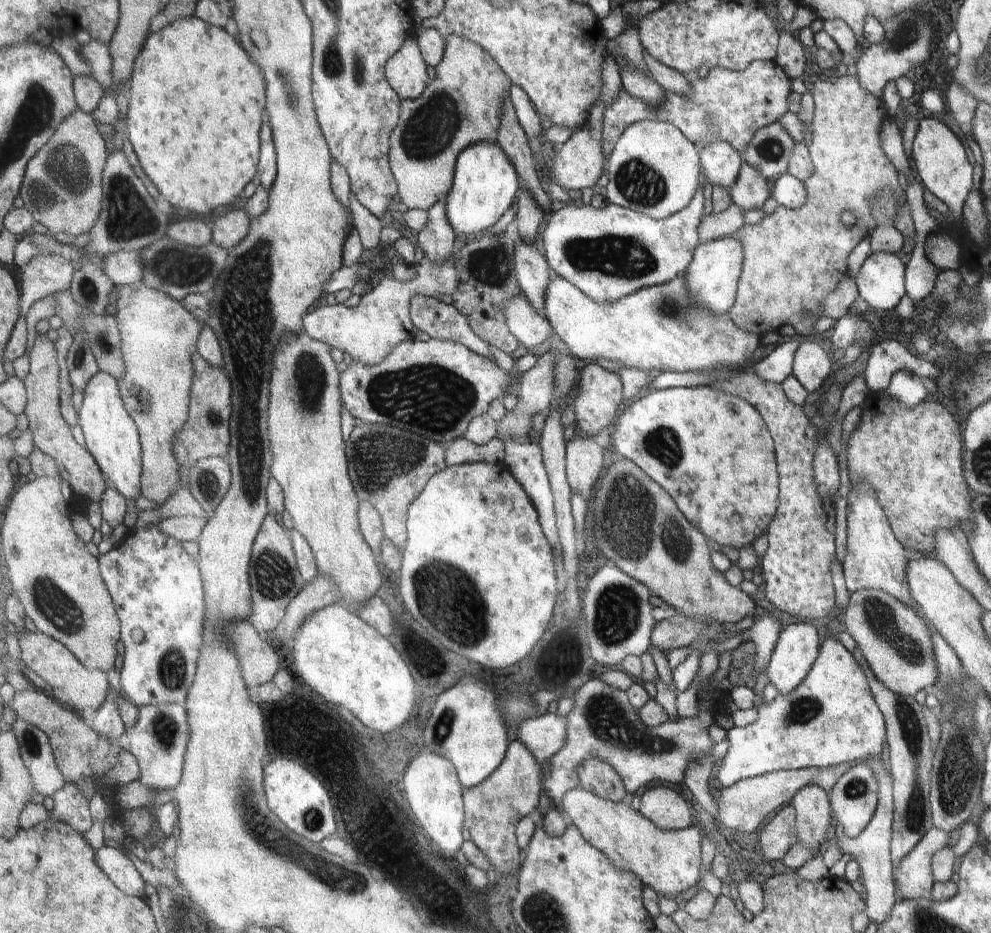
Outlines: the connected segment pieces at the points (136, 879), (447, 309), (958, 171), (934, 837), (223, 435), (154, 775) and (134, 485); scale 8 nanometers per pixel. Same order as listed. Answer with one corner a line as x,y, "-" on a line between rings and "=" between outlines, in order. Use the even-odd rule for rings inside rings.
104,846
96,850
97,864
123,892
145,899
145,879
122,850
=
416,294
412,296
410,315
414,326
431,338
464,344
477,354
494,361
489,350
490,344
474,333
469,319
456,306
445,304
437,297
=
924,117
917,121
917,129
912,142
912,160
915,164
919,182
937,200
948,206
950,212
960,218
962,204
972,188
971,165
965,157
965,150
953,133
939,120
=
932,826
899,864
892,868
894,888
899,890
899,900
930,898
934,883
930,879
930,860
934,852
947,845
947,834
=
198,352
192,356
194,379
190,400
189,420
176,434
174,453
185,470
195,466
201,459
217,457
227,459
231,452
232,431
230,423
233,410
233,385
224,369
212,365
=
179,703
148,704
140,708
140,717
126,737
126,747
139,761
142,784
155,790
175,788
182,779
185,755
191,736
188,712
=
105,371
95,374
84,388
83,403
79,413
79,425
89,452
100,465
109,483
125,498
135,500
142,494
142,472
144,471
142,442
140,429
125,406
117,378

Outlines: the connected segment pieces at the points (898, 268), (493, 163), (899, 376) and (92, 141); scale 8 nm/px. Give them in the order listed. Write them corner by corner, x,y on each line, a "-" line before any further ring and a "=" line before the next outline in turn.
871,253
867,256
863,264
857,267
856,275
852,278
858,292
859,303
876,315
893,313
893,308
906,293
904,291
904,266
905,264
901,263
897,256
889,253
=
477,143
465,149
456,164
456,180
447,195
446,211
449,222
457,238
482,236
501,220
511,207
516,207
520,180
516,168
511,164
506,152
495,143
=
907,369
894,372
889,377
887,388
882,393
892,396
908,409
916,407
927,398
926,390
918,375
=
75,111
28,164
21,192
23,206
53,235
91,233
102,211
103,174
110,147
99,134
93,115

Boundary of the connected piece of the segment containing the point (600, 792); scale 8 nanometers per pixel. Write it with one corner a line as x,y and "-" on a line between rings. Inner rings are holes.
597,757
585,759
578,767
578,773
581,787
605,800
621,802
627,796
621,775
604,760

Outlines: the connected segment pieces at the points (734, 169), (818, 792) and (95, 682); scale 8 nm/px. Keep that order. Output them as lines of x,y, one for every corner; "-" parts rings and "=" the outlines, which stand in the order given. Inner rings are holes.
713,141
700,152
702,172
709,184
717,185
728,192
736,182
743,158
740,153
727,144
727,141
=
806,784
790,798
794,810
796,843
779,859
794,871
818,852
827,826
833,823
827,793
816,784
=
25,629
16,635
20,646
21,662
45,680
67,705
77,711
85,710
85,708
92,708
96,711
102,707
110,691
109,680
104,670
88,669
60,640
39,630
31,632

